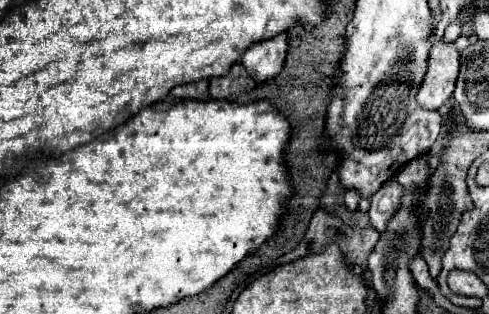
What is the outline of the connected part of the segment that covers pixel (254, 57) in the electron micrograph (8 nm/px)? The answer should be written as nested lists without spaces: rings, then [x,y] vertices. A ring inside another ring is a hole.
[[[286,34],[258,42],[252,48],[248,48],[246,54],[242,56],[242,64],[250,78],[256,80],[258,84],[276,78],[278,72],[282,70],[286,48],[288,48]]]

